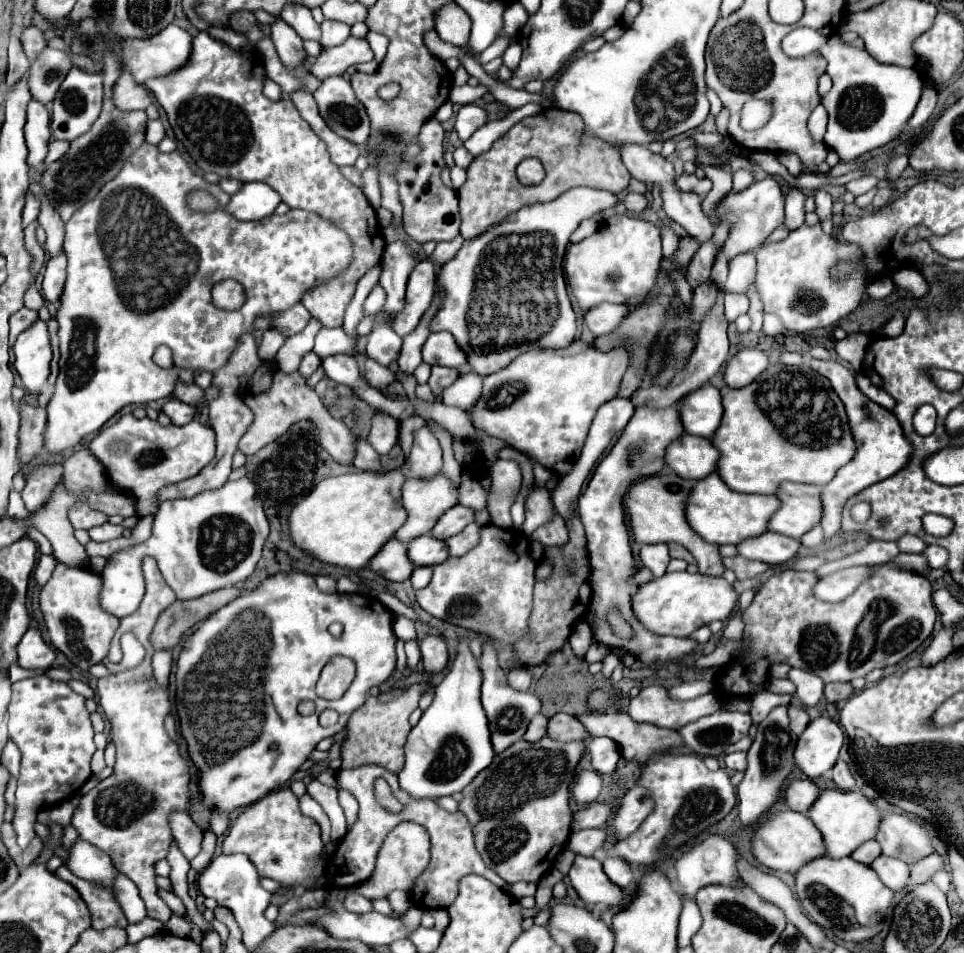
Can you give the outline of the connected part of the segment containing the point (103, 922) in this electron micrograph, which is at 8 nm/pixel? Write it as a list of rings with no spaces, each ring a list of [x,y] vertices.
[[[65,865],[58,868],[55,874],[73,885],[86,902],[92,912],[92,928],[102,930],[102,928],[117,926],[125,929],[128,926],[129,923],[110,890],[78,878]]]

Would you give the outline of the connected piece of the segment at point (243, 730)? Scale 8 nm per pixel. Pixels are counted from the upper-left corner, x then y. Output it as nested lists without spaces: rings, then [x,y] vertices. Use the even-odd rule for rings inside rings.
[[[278,572],[278,574],[272,574],[268,578],[264,578],[254,590],[250,592],[244,592],[240,594],[238,598],[234,598],[230,604],[222,606],[220,610],[216,610],[208,620],[202,622],[200,628],[194,630],[194,634],[190,638],[186,638],[184,642],[184,648],[178,656],[178,670],[176,670],[176,712],[178,712],[178,718],[180,718],[180,732],[188,744],[188,756],[192,758],[194,766],[198,768],[200,772],[200,792],[202,792],[202,806],[210,812],[210,814],[226,814],[230,816],[236,808],[242,808],[242,806],[248,806],[248,804],[254,804],[256,800],[260,800],[262,796],[266,796],[268,792],[280,788],[284,782],[288,782],[296,772],[298,768],[306,762],[306,758],[310,756],[310,752],[316,748],[316,744],[322,740],[322,738],[328,738],[328,736],[336,736],[338,732],[342,732],[348,724],[348,718],[352,716],[354,710],[358,710],[366,698],[368,698],[368,692],[372,686],[380,686],[382,682],[386,682],[390,678],[390,674],[394,672],[394,666],[396,666],[396,652],[394,652],[394,644],[396,644],[396,634],[392,630],[392,622],[394,622],[394,614],[384,606],[380,604],[378,598],[370,596],[370,594],[324,594],[318,590],[316,582],[314,582],[314,576],[310,574],[304,574],[304,572]],[[334,622],[340,622],[344,626],[344,632],[340,638],[332,638],[330,632],[328,632],[328,626],[334,624]],[[336,654],[342,654],[342,656],[348,656],[356,662],[356,678],[354,682],[350,684],[350,688],[346,690],[346,694],[338,700],[322,700],[316,696],[314,692],[314,686],[318,682],[318,676],[320,676],[320,670],[324,668],[324,664],[336,656]],[[302,700],[314,700],[316,702],[316,712],[310,714],[310,716],[300,716],[296,712],[296,706],[298,702]],[[324,708],[336,708],[336,712],[340,714],[336,726],[332,728],[322,728],[318,724],[318,714],[324,710]]]

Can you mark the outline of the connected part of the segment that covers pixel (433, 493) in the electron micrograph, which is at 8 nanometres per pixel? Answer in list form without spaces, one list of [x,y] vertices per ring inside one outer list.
[[[436,476],[432,480],[406,480],[402,486],[402,504],[406,508],[406,522],[396,530],[394,538],[402,544],[428,534],[436,524],[436,518],[454,504],[458,504],[458,488],[452,486],[446,476]]]

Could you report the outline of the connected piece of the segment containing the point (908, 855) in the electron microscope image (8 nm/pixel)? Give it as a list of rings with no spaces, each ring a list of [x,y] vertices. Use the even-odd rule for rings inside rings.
[[[884,812],[874,840],[882,846],[886,856],[900,858],[908,864],[934,852],[924,826],[902,814]]]

